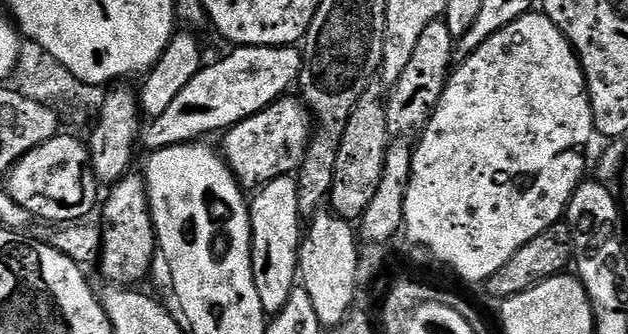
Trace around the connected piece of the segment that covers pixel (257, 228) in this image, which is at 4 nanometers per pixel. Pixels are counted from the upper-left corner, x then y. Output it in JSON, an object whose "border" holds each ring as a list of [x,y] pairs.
{"border":[[[294,175],[278,176],[277,179],[258,189],[249,200],[253,282],[257,282],[257,294],[261,294],[261,306],[268,314],[280,312],[287,304],[289,294],[297,286],[301,243],[298,185],[298,179]]]}

